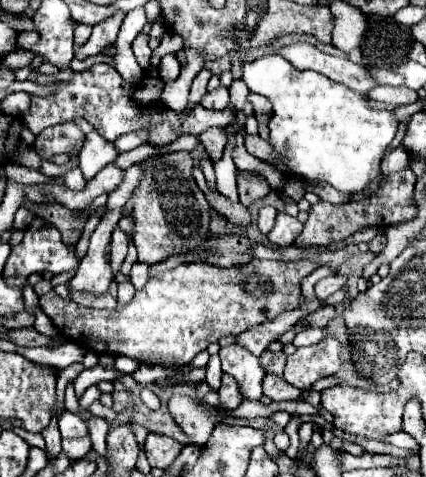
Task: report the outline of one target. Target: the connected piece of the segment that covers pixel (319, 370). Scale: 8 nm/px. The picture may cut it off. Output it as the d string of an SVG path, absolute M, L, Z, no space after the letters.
M325 338L313 346L297 348L295 354L287 358L285 380L299 390L307 390L315 380L333 376L341 368L339 350L341 346L335 338Z

